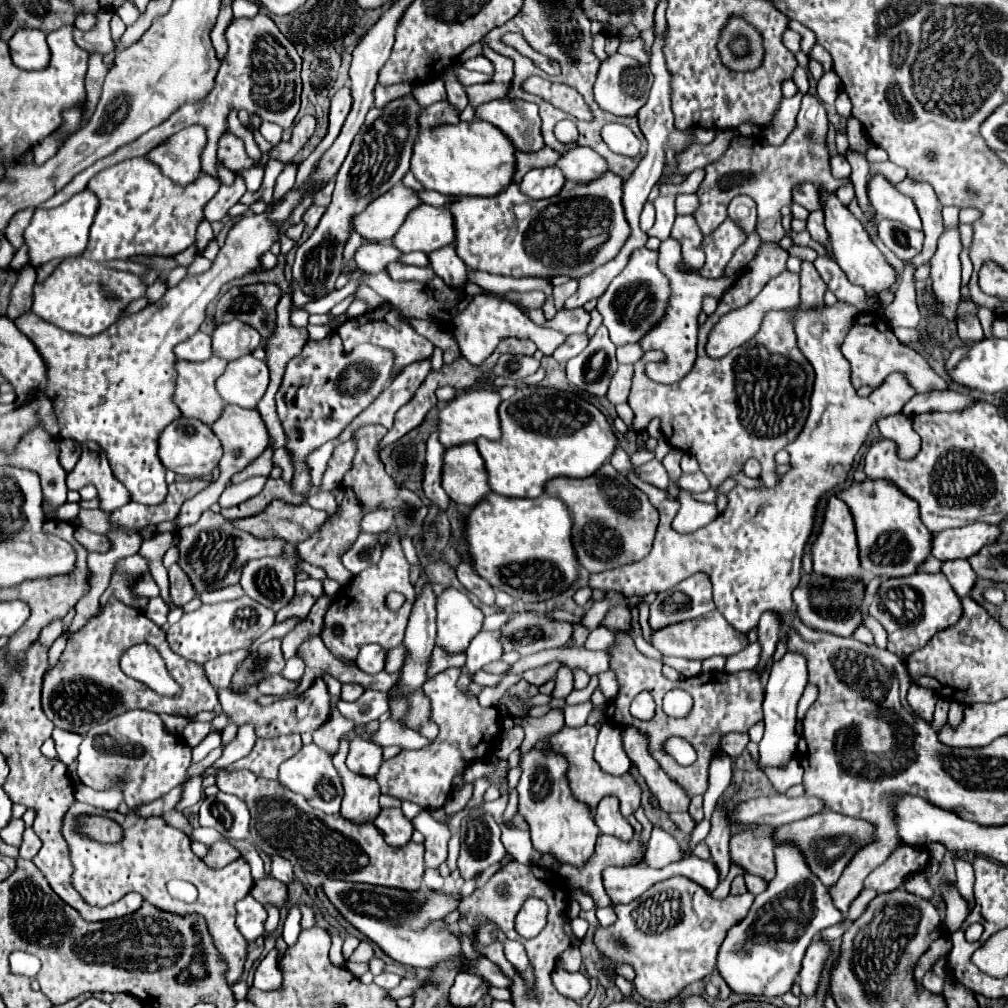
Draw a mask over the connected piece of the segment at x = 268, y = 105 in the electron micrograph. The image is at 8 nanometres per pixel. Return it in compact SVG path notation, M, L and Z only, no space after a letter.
M258 14L254 18L234 18L232 24L226 30L226 38L228 38L228 54L216 74L216 86L206 94L206 100L202 100L200 104L184 104L182 108L178 108L178 112L174 112L174 116L170 116L166 122L162 122L160 126L148 130L146 134L142 134L138 140L118 148L114 154L102 158L100 162L94 162L90 168L82 170L80 174L76 174L60 192L56 192L50 200L46 200L42 204L42 208L56 208L60 204L64 204L72 194L80 192L86 188L88 180L98 174L100 170L118 164L126 158L132 156L146 156L152 148L164 144L170 136L174 136L176 132L180 132L182 128L190 126L190 124L200 124L208 128L208 146L202 154L202 168L206 174L216 176L218 178L218 160L216 160L216 142L222 136L222 132L226 130L226 116L230 112L230 108L236 110L250 110L252 114L260 116L262 120L274 122L282 128L290 128L298 108L300 108L300 92L302 92L302 82L300 82L300 66L302 66L302 58L298 56L294 44L278 30L278 26L266 16L266 14Z

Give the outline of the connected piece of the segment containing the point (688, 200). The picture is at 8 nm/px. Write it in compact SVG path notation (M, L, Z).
M680 194L676 198L676 212L678 214L692 214L698 210L698 196L696 194Z

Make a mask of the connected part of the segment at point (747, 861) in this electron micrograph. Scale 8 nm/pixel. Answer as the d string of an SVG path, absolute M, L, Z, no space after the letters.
M760 826L756 834L752 830L740 830L730 840L730 856L732 860L742 866L748 874L760 876L762 880L770 882L776 872L774 864L774 844L770 842L770 834L774 828Z

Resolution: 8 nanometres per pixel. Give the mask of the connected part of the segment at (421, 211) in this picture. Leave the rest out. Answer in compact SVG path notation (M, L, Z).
M422 204L418 208L414 208L414 212L410 212L410 216L406 218L406 222L402 224L402 228L398 230L398 234L394 236L394 246L402 252L424 252L430 254L434 250L440 250L448 244L454 242L454 218L448 212L448 208L436 208L436 206L428 206Z

